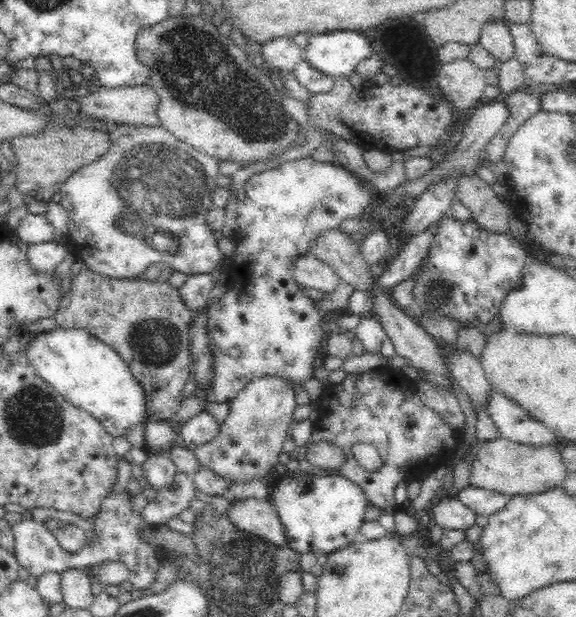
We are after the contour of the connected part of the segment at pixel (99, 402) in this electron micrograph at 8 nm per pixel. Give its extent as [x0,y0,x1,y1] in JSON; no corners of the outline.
[24,327,148,437]

